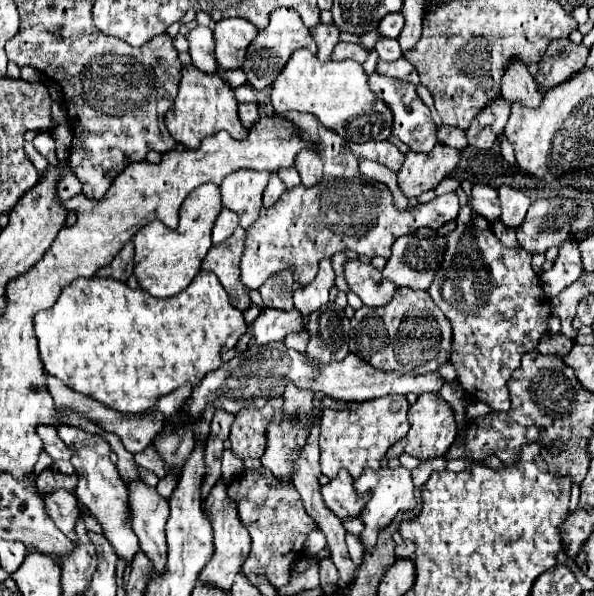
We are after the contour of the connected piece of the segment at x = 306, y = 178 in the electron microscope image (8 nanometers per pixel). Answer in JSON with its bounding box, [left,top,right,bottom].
[295,151,323,187]

